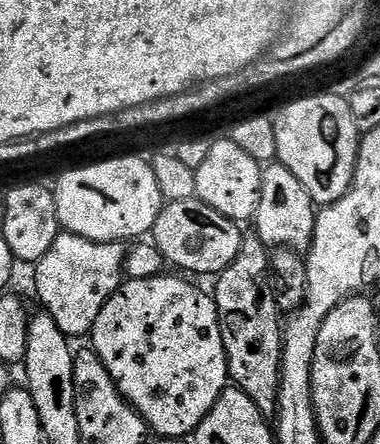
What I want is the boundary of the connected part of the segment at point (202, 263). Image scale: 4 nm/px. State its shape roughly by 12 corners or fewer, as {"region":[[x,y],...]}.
{"region":[[196,198],[166,203],[151,233],[170,265],[218,276],[244,231]]}

